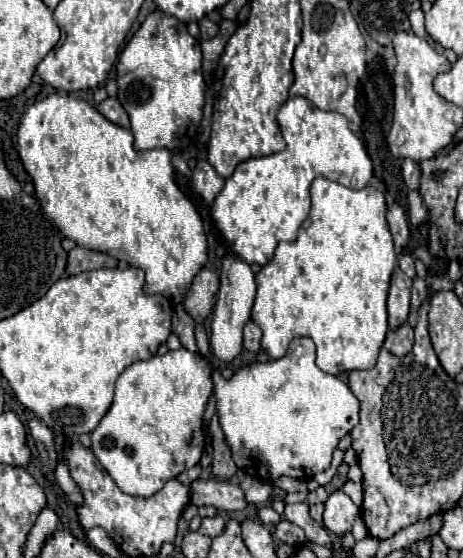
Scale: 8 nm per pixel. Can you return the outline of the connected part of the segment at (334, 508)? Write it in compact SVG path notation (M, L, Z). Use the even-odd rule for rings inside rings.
M333 491L325 501L323 525L335 535L345 535L347 531L351 531L353 521L359 513L361 509L355 507L355 503L343 491Z

